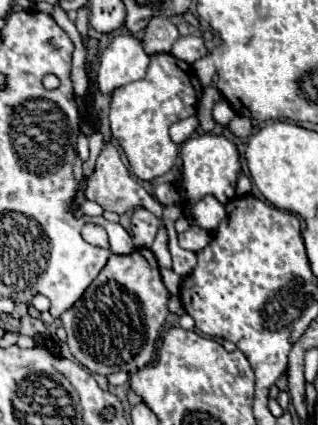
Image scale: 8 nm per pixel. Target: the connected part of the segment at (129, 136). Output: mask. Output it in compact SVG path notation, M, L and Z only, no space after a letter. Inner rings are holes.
M154 54L150 58L148 74L142 80L130 82L112 92L110 100L110 128L116 142L124 148L132 172L140 180L152 180L166 174L176 158L178 146L170 140L168 128L196 114L202 96L202 86L190 64L180 64L172 54ZM178 66L184 66L178 68Z

